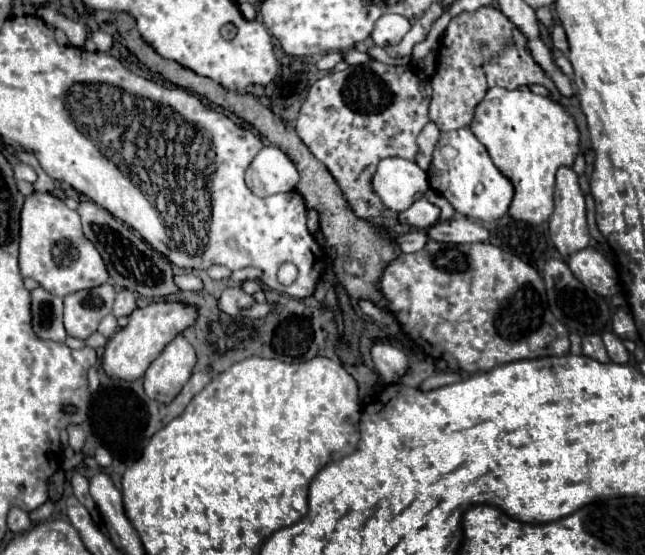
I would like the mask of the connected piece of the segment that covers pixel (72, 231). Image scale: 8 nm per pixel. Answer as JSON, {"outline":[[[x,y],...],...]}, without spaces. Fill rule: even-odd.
{"outline":[[[33,193],[25,197],[21,209],[21,241],[19,269],[23,277],[35,279],[49,293],[65,297],[69,293],[91,289],[107,281],[107,269],[95,245],[83,235],[79,213],[69,209],[51,193]]]}

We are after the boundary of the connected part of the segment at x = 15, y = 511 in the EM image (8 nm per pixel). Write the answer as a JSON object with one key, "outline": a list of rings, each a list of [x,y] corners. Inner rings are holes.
{"outline":[[[11,507],[11,509],[9,509],[9,517],[7,517],[7,525],[9,525],[9,529],[11,529],[13,533],[21,533],[21,531],[25,531],[25,529],[31,529],[33,523],[31,523],[27,511],[23,511],[23,509],[19,509],[19,507]]]}

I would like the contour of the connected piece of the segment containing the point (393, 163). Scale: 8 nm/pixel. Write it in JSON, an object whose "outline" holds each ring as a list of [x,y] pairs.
{"outline":[[[383,159],[373,177],[373,191],[387,209],[405,211],[429,191],[429,175],[409,159]]]}

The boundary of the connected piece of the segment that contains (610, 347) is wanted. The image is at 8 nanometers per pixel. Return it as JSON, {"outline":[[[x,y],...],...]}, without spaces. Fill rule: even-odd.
{"outline":[[[603,333],[601,337],[603,337],[603,343],[605,343],[605,349],[607,349],[609,357],[613,361],[617,361],[617,363],[627,363],[629,353],[627,353],[623,341],[615,333]]]}

